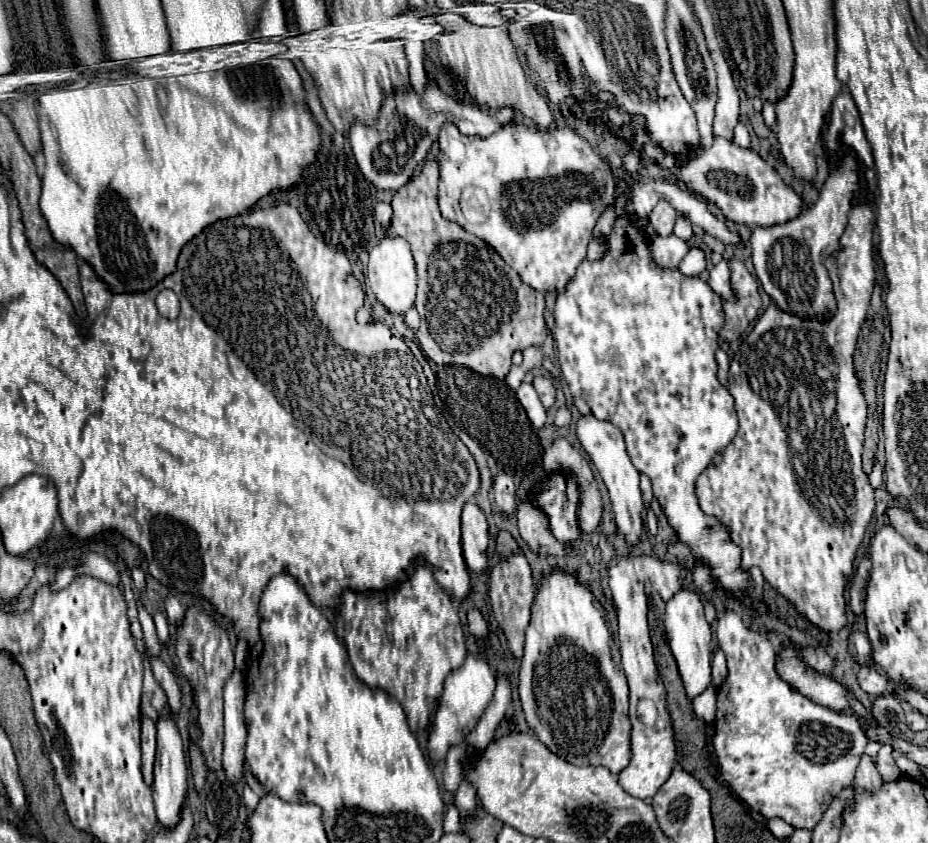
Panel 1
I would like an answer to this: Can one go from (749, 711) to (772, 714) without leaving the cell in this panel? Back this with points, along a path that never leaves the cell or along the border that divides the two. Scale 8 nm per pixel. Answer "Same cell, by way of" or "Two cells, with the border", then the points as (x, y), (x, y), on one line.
Same cell, by way of (762, 704)

